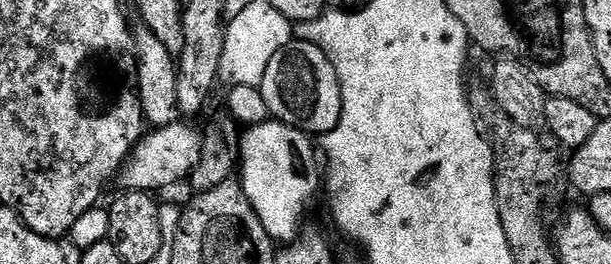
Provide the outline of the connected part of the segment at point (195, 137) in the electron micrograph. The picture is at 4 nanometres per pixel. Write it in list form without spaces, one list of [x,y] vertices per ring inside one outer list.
[[[179,119],[168,127],[147,132],[120,170],[121,188],[154,195],[157,189],[170,189],[181,181],[183,184],[202,157],[203,134],[197,133],[190,125],[193,124]]]

